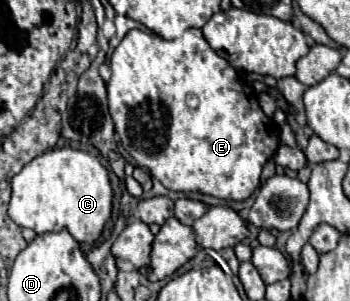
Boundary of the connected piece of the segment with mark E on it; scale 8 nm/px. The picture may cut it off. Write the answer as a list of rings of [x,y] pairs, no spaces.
[[[195,28],[171,42],[151,32],[131,30],[111,56],[107,100],[121,146],[133,156],[137,166],[147,168],[153,178],[175,192],[201,192],[221,200],[245,200],[259,188],[261,170],[279,146],[279,128],[259,108],[253,88],[225,58],[211,50],[201,30]]]

